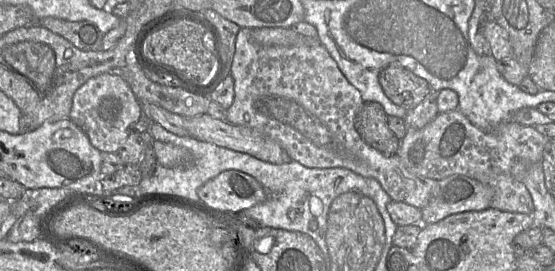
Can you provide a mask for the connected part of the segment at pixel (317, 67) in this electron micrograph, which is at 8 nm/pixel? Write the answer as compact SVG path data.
M241 28L237 34L235 42L235 55L231 66L231 75L234 79L235 98L232 106L227 109L226 120L234 125L241 125L252 128L266 137L276 141L289 155L291 160L297 161L308 168L345 168L363 177L376 179L391 200L404 202L419 209L424 208L431 198L432 192L437 185L437 181L430 178L420 178L410 174L402 165L402 161L398 154L387 156L369 146L360 136L355 128L355 118L361 109L364 101L362 100L360 92L347 80L344 74L339 69L337 63L327 51L325 46L318 40L313 39L313 42L303 46L260 46L253 42L251 37L251 28Z

